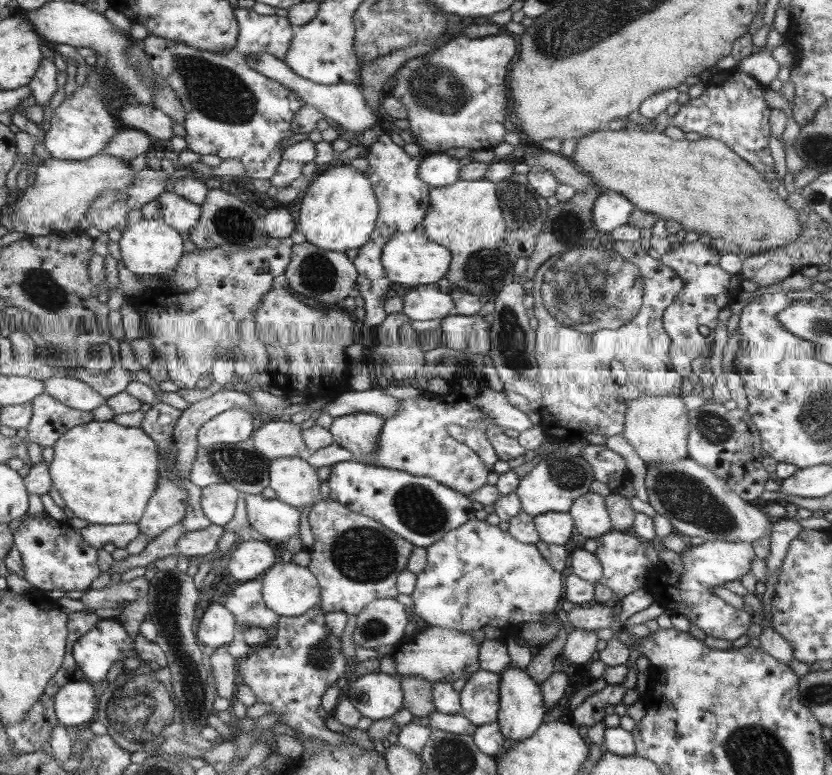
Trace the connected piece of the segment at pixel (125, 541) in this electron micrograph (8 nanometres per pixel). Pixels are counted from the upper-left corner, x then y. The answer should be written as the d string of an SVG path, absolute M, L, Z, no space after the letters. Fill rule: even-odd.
M136 523L88 524L80 530L93 548L127 548L140 532Z

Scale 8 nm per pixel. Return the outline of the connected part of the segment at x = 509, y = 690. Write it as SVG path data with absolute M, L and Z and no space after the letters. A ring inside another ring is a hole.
M509 663L509 666L505 666L498 675L501 677L501 688L496 723L504 738L516 743L521 739L529 738L541 725L546 702L542 700L541 685L533 682L523 669L515 668Z

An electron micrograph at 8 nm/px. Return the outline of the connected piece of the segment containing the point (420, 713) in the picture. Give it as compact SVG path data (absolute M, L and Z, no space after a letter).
M415 675L402 676L403 708L409 709L415 721L423 722L434 710L433 685Z

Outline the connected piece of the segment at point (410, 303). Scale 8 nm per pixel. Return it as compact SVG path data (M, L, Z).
M425 284L403 294L401 313L410 320L435 320L449 315L452 308L449 294L440 292L434 284Z

